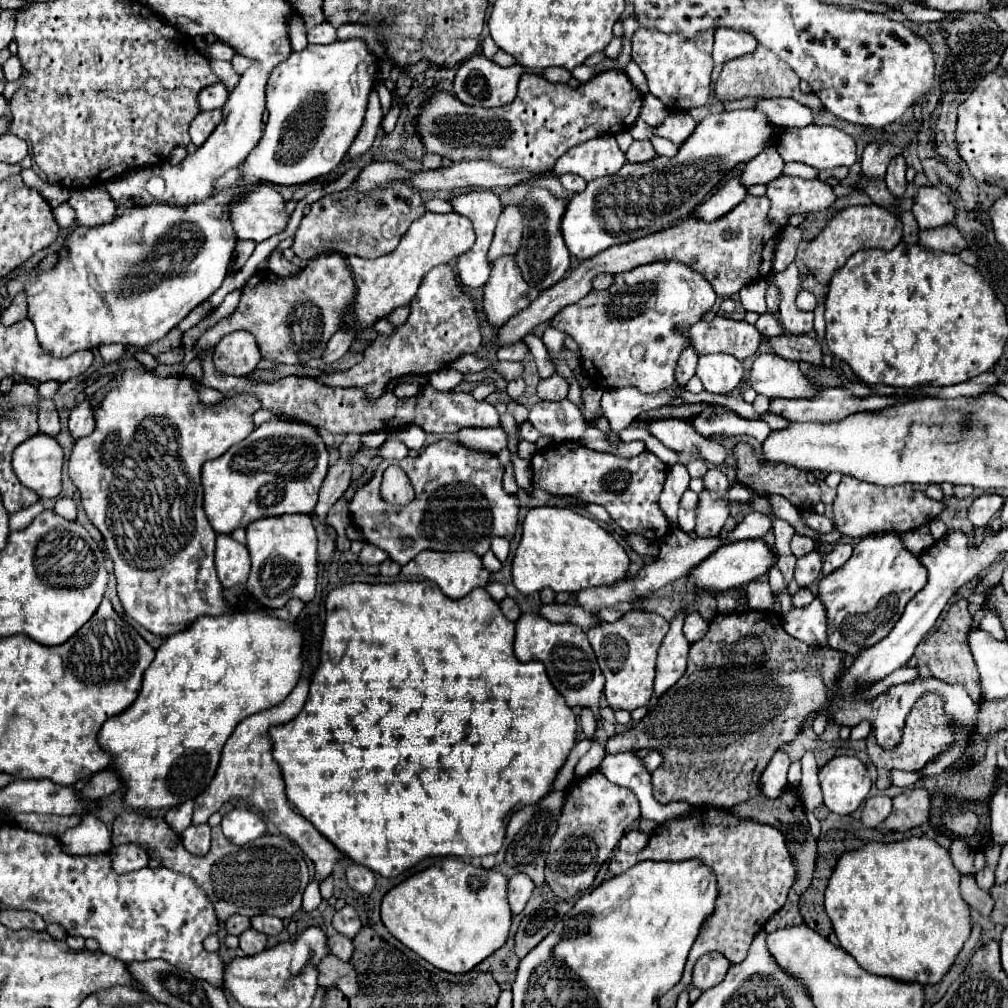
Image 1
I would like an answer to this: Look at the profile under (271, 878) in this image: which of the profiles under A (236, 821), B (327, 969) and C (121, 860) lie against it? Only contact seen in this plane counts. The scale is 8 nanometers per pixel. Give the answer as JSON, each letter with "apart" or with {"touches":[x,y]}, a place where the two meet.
{"A":{"touches":[234,843]},"B":"apart","C":{"touches":[134,844]}}

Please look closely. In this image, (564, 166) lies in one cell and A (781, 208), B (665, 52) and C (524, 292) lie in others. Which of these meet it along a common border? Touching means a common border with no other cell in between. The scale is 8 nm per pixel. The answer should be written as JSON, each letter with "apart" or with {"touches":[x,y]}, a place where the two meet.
{"A":"apart","B":"apart","C":"apart"}

